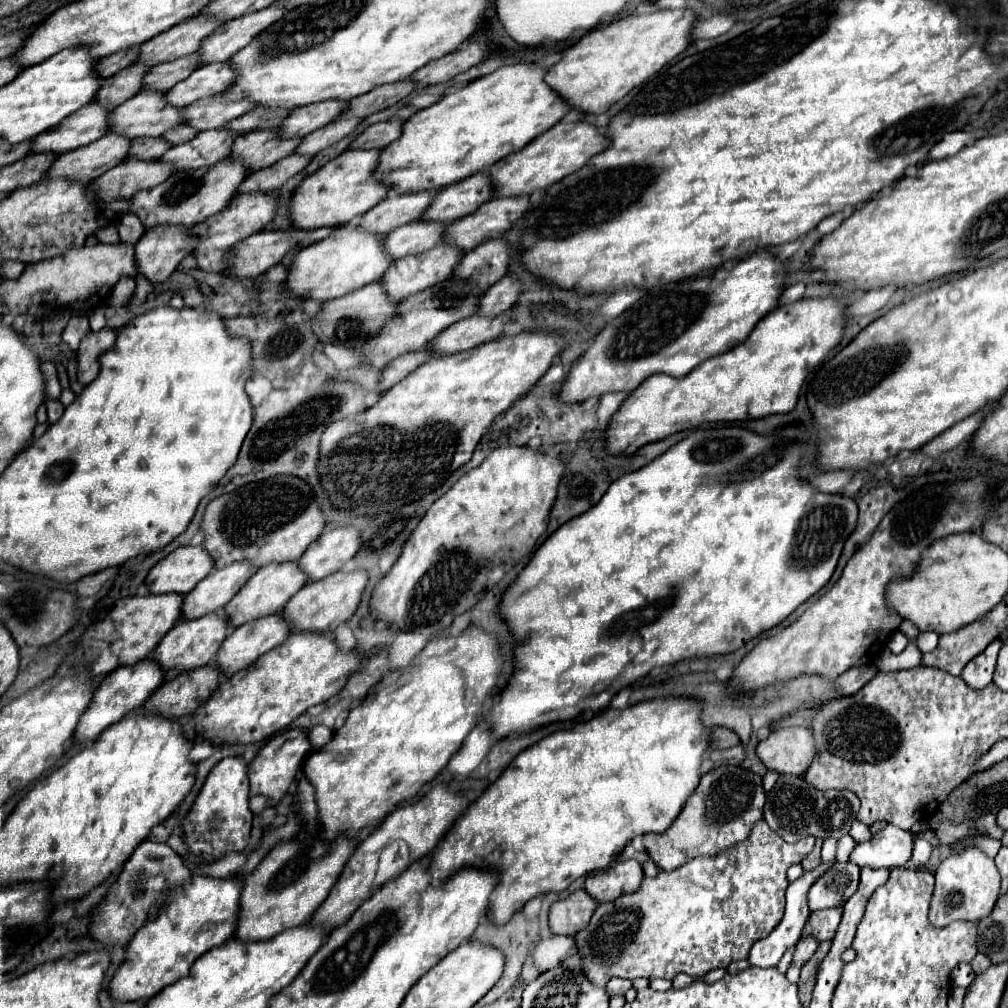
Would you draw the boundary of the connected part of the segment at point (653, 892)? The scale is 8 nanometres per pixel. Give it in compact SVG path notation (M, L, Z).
M761 819L751 835L735 847L721 851L717 857L695 857L675 871L661 871L653 879L643 879L641 887L631 895L621 895L611 903L599 903L587 929L573 939L581 955L581 971L595 985L605 987L611 977L623 979L673 979L677 973L699 977L711 969L727 967L731 961L747 959L755 941L767 937L785 913L785 891L789 885L787 869L801 863L811 853L815 837L805 837L797 843L785 843Z

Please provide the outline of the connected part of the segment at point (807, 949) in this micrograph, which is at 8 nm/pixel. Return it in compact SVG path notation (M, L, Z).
M813 935L801 937L801 941L795 945L793 961L791 961L789 969L787 969L787 979L789 979L791 983L797 983L797 979L799 979L799 971L801 971L803 963L805 963L813 953L815 953L817 945L819 945L819 941L817 941Z

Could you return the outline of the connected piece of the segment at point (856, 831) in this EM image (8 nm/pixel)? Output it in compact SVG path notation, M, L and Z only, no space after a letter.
M855 821L855 823L853 823L849 835L851 835L857 843L861 843L861 841L869 841L869 839L871 839L871 831L869 831L869 827L863 825L861 821Z

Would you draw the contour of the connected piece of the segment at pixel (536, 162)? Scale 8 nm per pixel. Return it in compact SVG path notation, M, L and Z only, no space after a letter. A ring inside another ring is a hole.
M585 121L577 123L557 123L547 133L535 137L527 147L517 153L507 155L503 161L491 165L487 173L495 177L495 197L513 197L519 193L535 193L537 189L547 189L549 185L561 181L563 177L579 171L593 155L601 153L609 141L597 133L597 129Z

